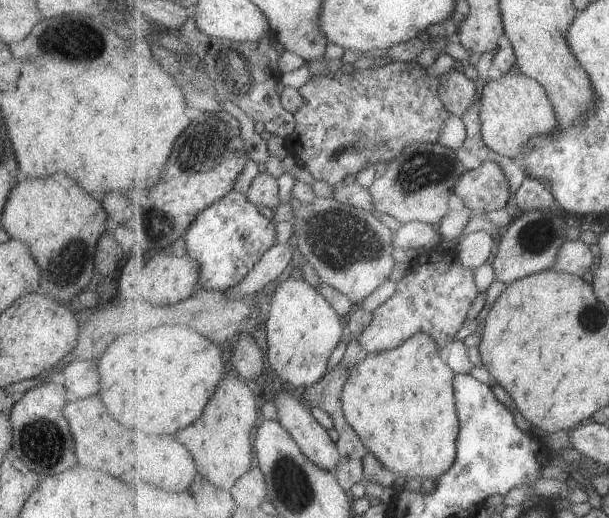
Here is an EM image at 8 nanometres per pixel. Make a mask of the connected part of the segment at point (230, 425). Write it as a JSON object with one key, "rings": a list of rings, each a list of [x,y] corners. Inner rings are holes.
{"rings":[[[225,375],[214,395],[217,397],[209,400],[203,415],[191,427],[179,431],[177,437],[195,455],[199,474],[219,489],[229,492],[240,477],[254,468],[251,431],[253,427],[258,427],[259,409],[253,389],[241,376]]]}

